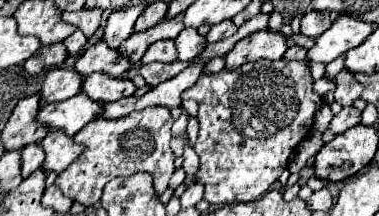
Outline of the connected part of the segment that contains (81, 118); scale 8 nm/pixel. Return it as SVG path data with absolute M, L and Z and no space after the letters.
M80 92L68 100L42 106L38 112L38 120L42 124L48 124L50 128L64 130L68 136L74 136L88 122L96 120L100 116L100 112L104 112L104 104L100 104L96 100L92 102L92 100L88 100L88 96L84 96Z

